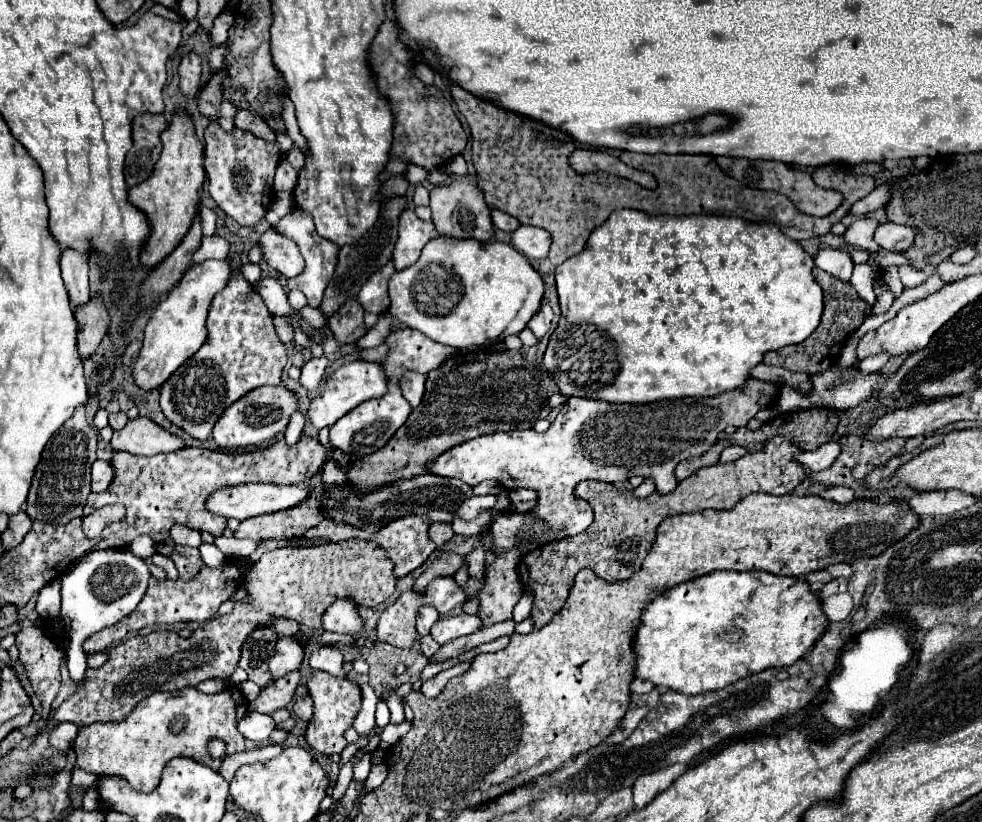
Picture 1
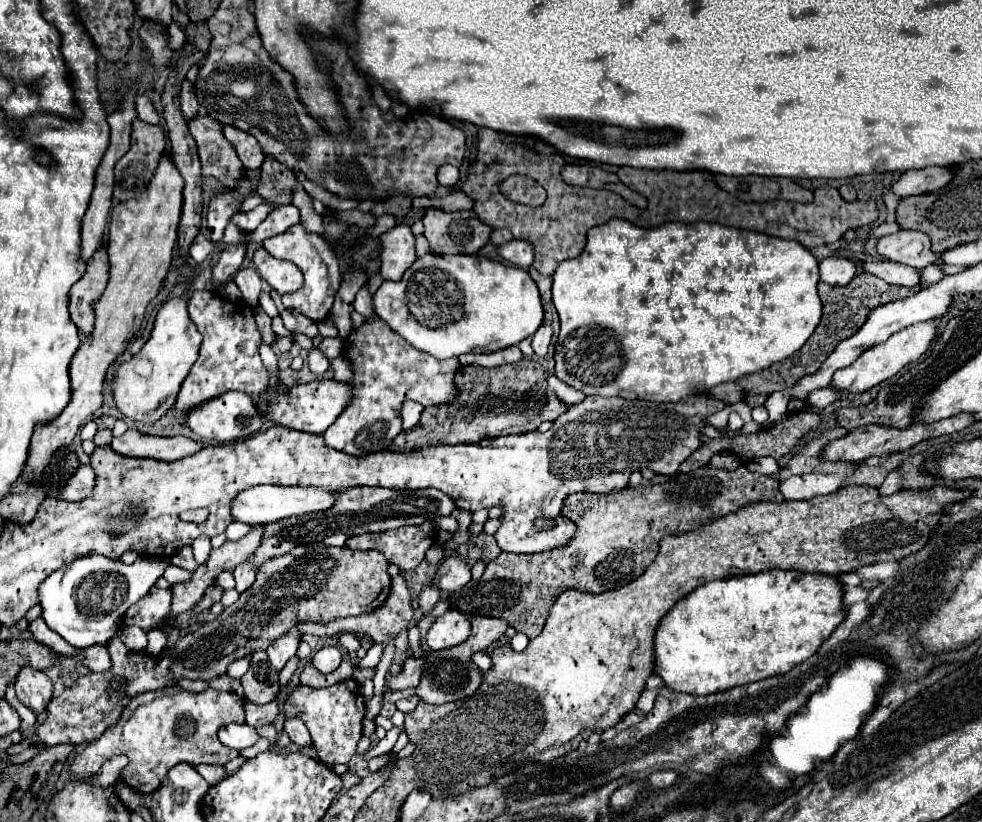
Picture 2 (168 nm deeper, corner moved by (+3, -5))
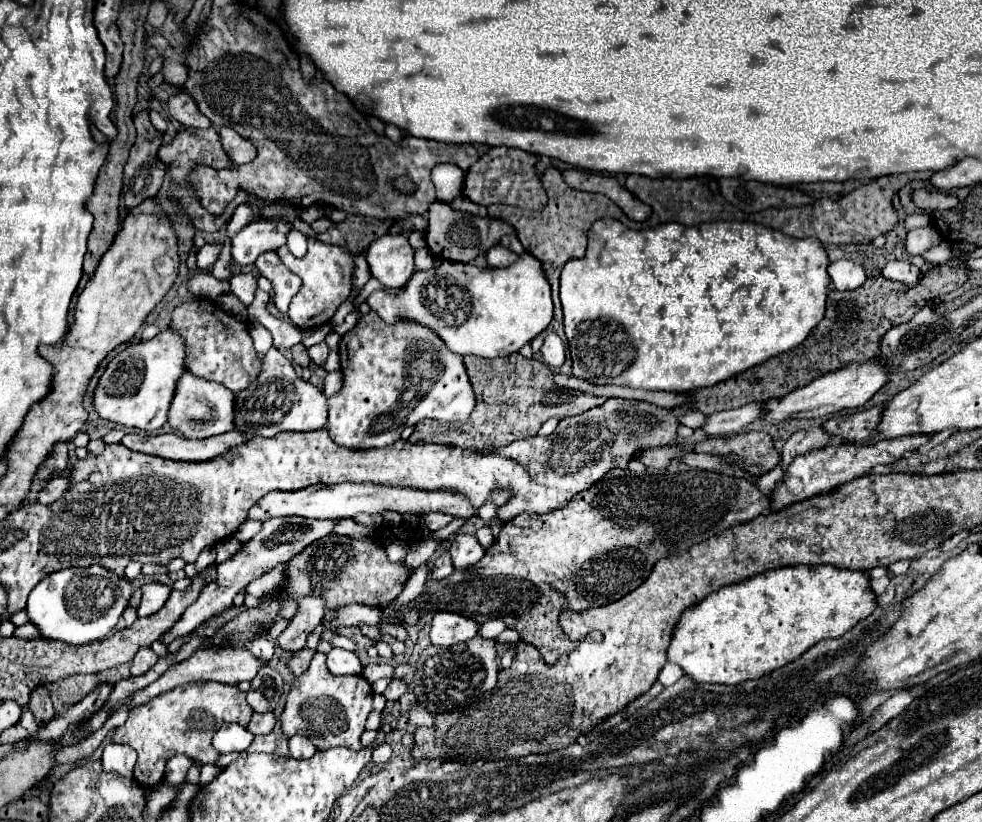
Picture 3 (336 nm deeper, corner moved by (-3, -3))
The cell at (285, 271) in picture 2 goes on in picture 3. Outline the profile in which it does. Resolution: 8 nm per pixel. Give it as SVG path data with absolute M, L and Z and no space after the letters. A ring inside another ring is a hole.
M267 251L265 255L261 255L255 261L255 267L259 269L259 273L263 277L267 277L275 289L275 297L273 303L279 309L279 313L287 313L287 307L291 303L291 299L297 295L299 287L301 287L301 279L297 275L293 275L277 257L277 253Z

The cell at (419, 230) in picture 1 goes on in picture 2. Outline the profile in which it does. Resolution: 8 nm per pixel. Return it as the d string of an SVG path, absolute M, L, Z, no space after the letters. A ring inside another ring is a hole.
M399 223L391 231L381 235L383 253L381 253L381 275L383 279L399 281L403 273L417 259L415 255L415 235L409 225Z

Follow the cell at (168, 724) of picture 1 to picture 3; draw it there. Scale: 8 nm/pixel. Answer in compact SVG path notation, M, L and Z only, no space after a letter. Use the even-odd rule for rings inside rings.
M189 683L171 689L139 709L131 709L127 721L115 729L115 743L129 743L137 751L135 779L143 787L155 787L163 779L163 767L173 755L189 755L201 763L215 763L219 753L213 751L211 737L223 723L247 725L253 709L237 685L225 683Z

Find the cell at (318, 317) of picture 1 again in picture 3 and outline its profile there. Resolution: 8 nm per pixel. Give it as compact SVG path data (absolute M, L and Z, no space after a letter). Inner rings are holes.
M323 341L323 343L317 343L317 345L313 345L313 347L309 349L309 357L311 357L311 361L315 361L317 365L321 365L321 363L327 359L327 353L329 353L329 347L325 345L325 341Z

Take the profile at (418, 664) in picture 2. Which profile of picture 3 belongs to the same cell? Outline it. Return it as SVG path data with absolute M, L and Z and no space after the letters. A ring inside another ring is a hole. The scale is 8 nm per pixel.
M395 679L395 681L383 691L383 697L385 697L387 701L397 701L405 691L407 691L405 681L403 681L403 679Z

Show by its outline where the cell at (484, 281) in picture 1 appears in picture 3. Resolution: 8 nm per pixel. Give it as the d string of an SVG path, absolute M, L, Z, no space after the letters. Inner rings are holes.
M521 253L517 263L505 267L505 269L479 269L473 265L461 265L461 263L449 263L443 261L439 269L427 269L427 271L415 271L409 283L405 285L401 295L389 295L383 289L371 293L365 303L385 321L395 323L399 319L409 319L417 323L425 323L431 327L445 345L457 353L457 355L477 355L483 359L495 359L495 357L509 357L511 353L517 353L523 345L527 345L531 339L535 339L539 333L547 329L547 325L553 319L553 303L551 303L551 287L545 277L543 265L539 259L535 259L529 253Z

